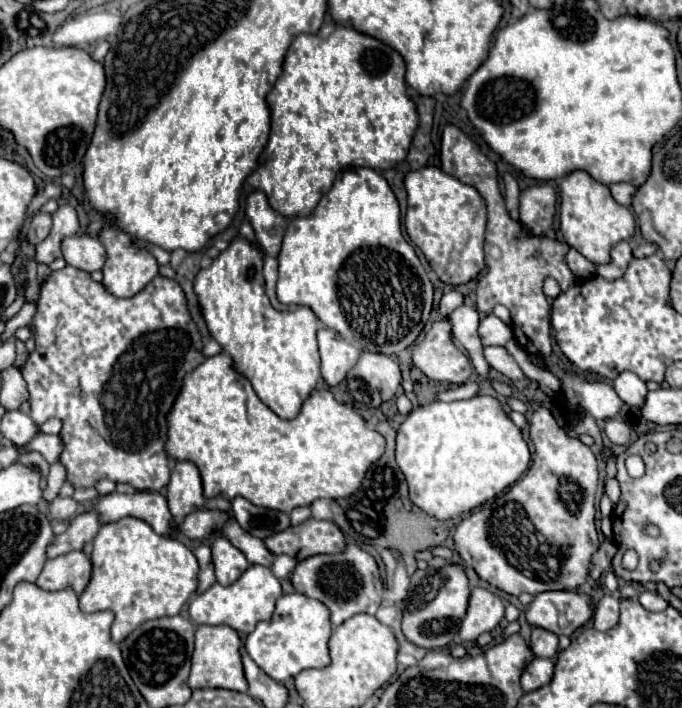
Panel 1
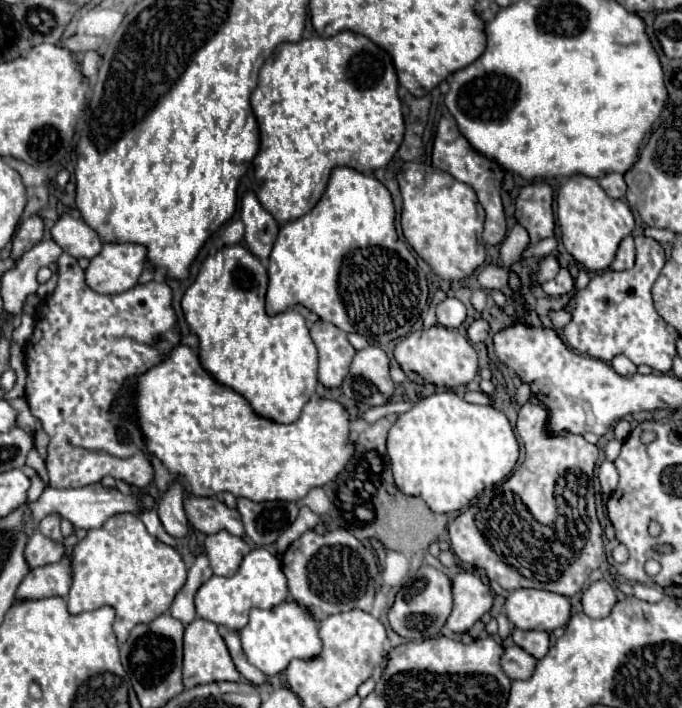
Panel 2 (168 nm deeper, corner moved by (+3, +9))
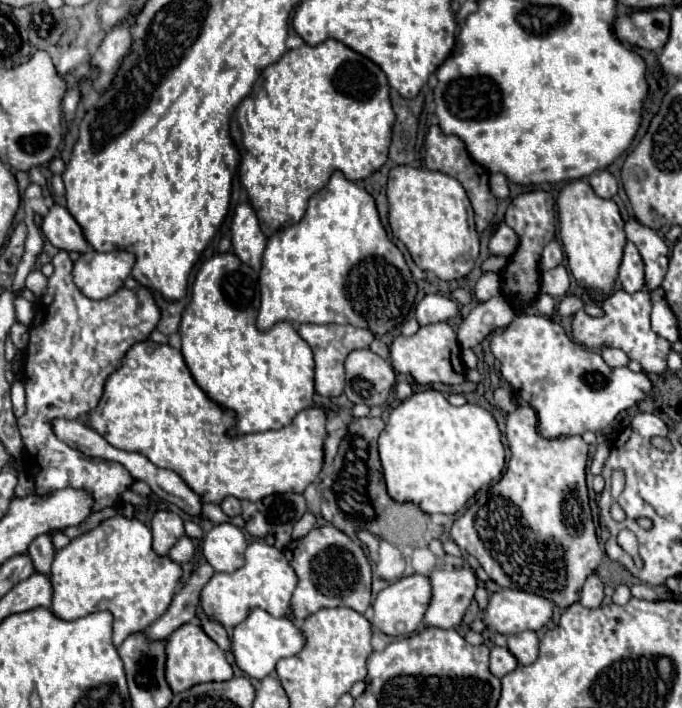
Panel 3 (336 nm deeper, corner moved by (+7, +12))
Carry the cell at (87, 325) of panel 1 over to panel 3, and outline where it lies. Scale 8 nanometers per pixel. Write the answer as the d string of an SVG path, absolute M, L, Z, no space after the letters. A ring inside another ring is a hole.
M60 250L54 258L54 274L48 278L46 298L36 302L36 316L26 346L26 412L18 418L18 428L28 452L26 468L36 482L36 494L62 488L86 488L94 496L94 510L116 506L120 492L134 484L130 472L118 462L98 462L98 458L74 452L62 444L54 430L54 418L86 418L98 406L104 384L120 368L122 356L136 344L150 338L160 322L160 308L154 292L146 286L136 290L120 288L104 300L84 296L72 280L72 260Z

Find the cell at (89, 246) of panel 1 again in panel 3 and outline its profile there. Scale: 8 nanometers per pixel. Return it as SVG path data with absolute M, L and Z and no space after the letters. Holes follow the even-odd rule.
M52 206L44 216L42 232L46 240L66 252L86 252L90 248L80 224L72 218L72 214L62 206Z

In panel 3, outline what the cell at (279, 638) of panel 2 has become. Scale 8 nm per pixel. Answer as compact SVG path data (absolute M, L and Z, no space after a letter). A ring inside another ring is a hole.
M252 610L250 616L240 622L236 628L234 628L234 634L232 634L232 646L234 646L234 658L236 658L236 664L250 676L250 678L256 678L256 680L262 680L266 678L268 674L272 674L276 662L280 658L286 658L286 656L296 656L306 644L306 638L304 638L304 632L300 630L300 626L282 616L282 618L276 618L272 614L268 614L266 610Z

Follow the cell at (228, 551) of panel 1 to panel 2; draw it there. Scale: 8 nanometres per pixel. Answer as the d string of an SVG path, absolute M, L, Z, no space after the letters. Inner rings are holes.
M228 531L208 535L204 547L214 575L222 577L232 577L238 571L242 557L250 553L250 545L242 537L234 537Z

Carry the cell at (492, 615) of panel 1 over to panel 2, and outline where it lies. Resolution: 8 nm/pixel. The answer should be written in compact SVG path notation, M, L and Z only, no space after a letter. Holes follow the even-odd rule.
M460 573L452 577L454 607L446 627L454 633L466 633L484 613L490 611L494 595L490 587L474 573Z

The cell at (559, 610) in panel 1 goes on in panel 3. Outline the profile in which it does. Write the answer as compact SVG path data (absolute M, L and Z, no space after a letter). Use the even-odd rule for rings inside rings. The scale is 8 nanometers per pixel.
M502 588L488 600L484 622L500 634L518 634L524 630L540 630L554 616L550 600L538 594Z

